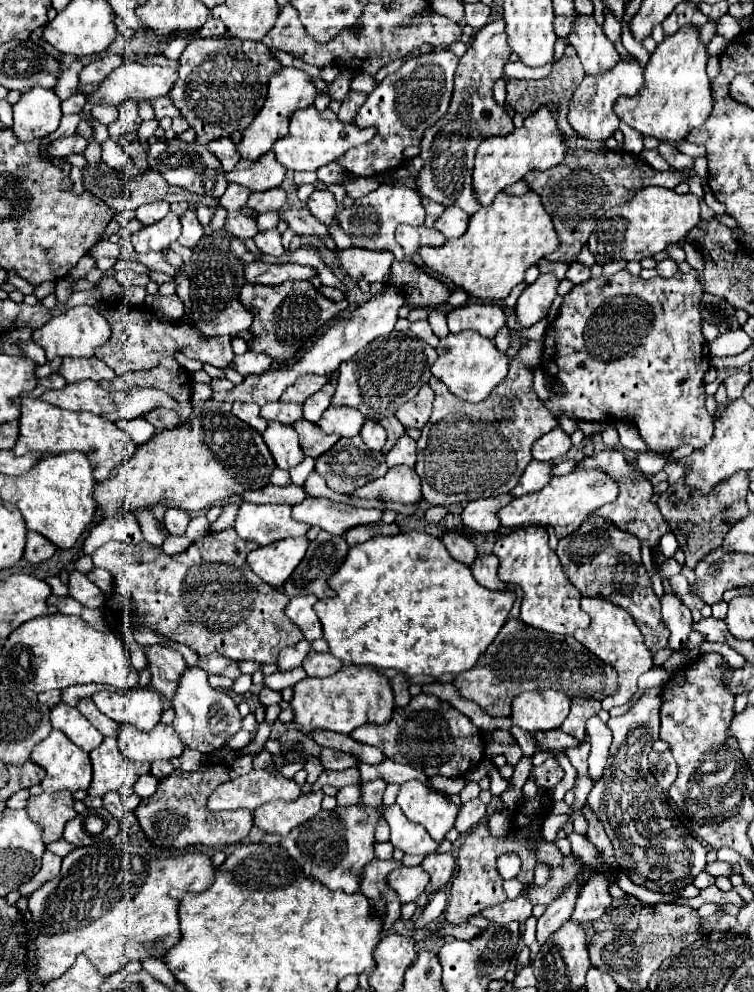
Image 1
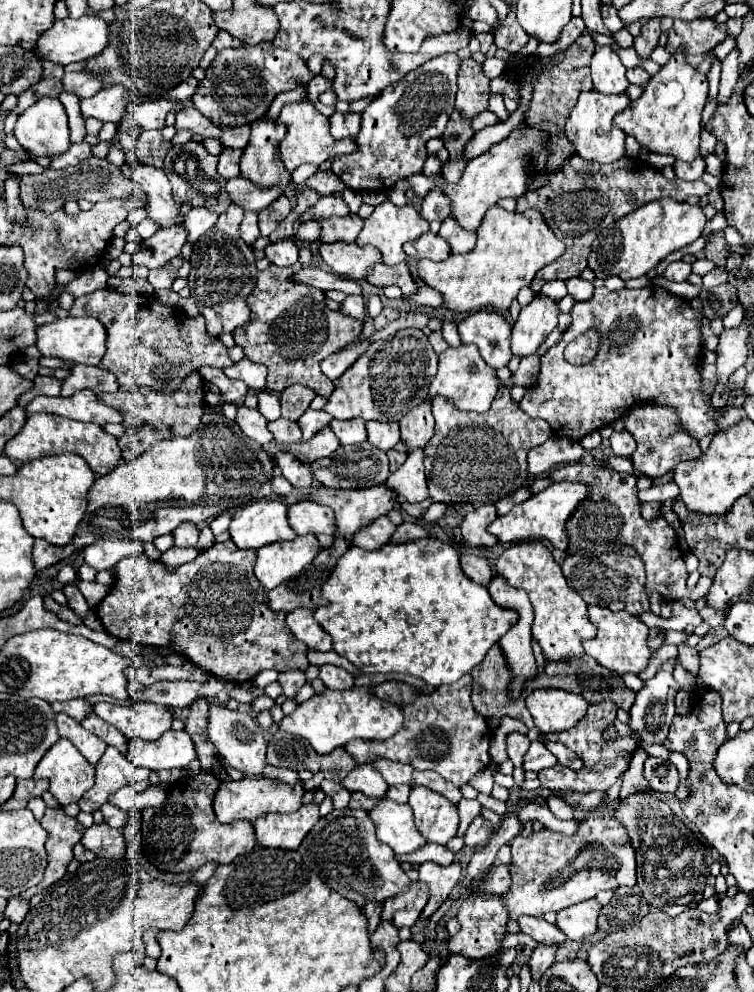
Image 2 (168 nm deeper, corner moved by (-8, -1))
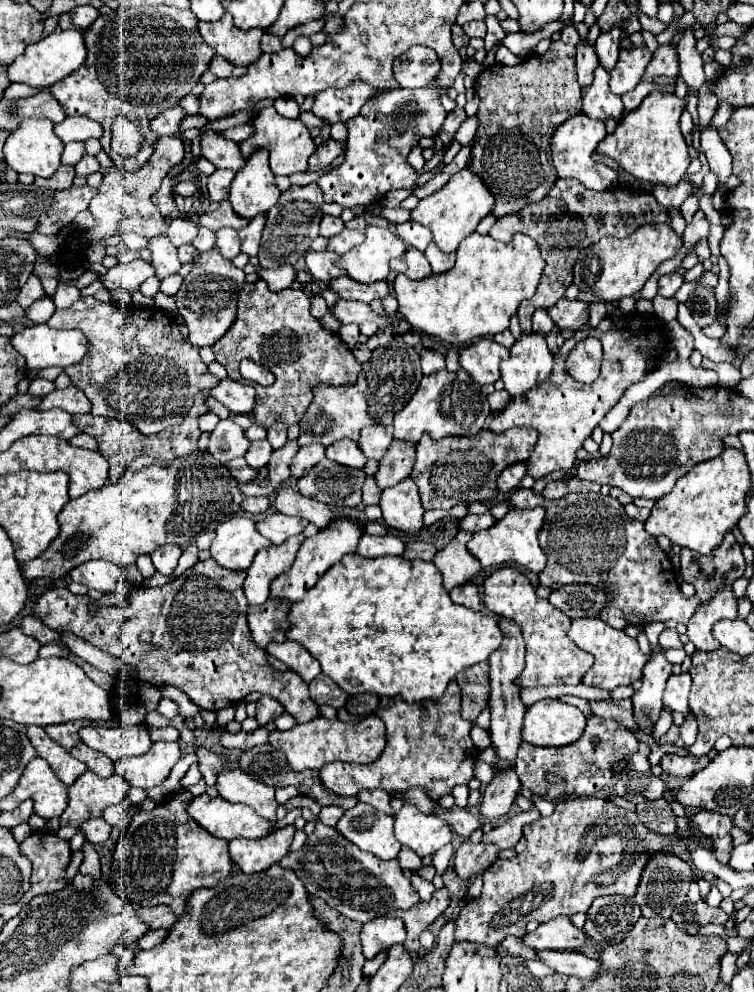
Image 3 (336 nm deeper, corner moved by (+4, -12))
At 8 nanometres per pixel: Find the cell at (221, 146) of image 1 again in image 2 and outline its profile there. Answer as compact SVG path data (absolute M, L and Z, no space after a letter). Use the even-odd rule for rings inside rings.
M223 146L223 148L221 148L221 154L219 154L217 172L219 172L223 178L239 176L239 158L241 158L241 150L231 150L231 148Z

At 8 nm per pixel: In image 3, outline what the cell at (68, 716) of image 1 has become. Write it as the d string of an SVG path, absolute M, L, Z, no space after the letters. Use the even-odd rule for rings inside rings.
M31 725L27 729L27 737L29 737L31 745L35 747L37 755L43 757L51 765L51 769L55 771L59 781L63 781L65 785L75 783L83 775L83 771L87 771L87 767L81 761L73 759L71 753L67 753L61 745L57 745L53 739L49 739L49 735L41 727Z

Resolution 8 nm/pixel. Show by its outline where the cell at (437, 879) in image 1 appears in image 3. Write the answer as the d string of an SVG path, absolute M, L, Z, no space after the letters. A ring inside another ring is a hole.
M441 889L441 891L433 893L433 899L429 903L421 901L413 909L397 913L397 917L403 919L405 929L407 929L407 939L405 939L403 947L407 951L417 951L421 931L425 931L447 907L449 907L449 893L447 893L447 889Z

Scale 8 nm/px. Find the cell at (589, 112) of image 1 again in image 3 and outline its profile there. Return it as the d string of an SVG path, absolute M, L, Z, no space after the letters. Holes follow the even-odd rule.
M583 113L567 119L555 131L555 137L551 139L551 153L553 153L553 165L557 169L557 175L561 179L577 179L587 189L593 189L593 191L599 191L599 193L617 187L619 173L609 169L609 167L605 167L605 165L601 165L601 163L597 163L593 159L593 153L595 153L599 141L603 141L605 135L607 135L607 131L605 131L605 123L603 121L593 121Z

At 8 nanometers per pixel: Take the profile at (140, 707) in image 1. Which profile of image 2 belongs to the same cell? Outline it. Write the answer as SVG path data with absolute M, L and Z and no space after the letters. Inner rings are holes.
M99 702L93 706L93 710L99 718L119 728L127 740L157 740L171 728L173 722L173 714L169 712L169 708L153 702L137 702L131 706Z

